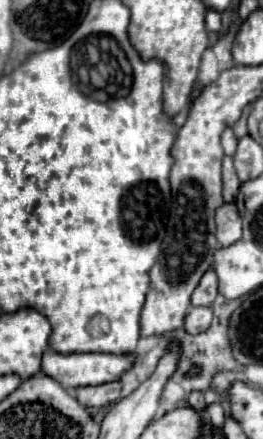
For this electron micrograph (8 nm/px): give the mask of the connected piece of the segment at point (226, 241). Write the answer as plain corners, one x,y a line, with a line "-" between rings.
223,204
221,208
217,208
215,222
217,222
215,236
221,246
231,246
241,238
241,216
235,204

